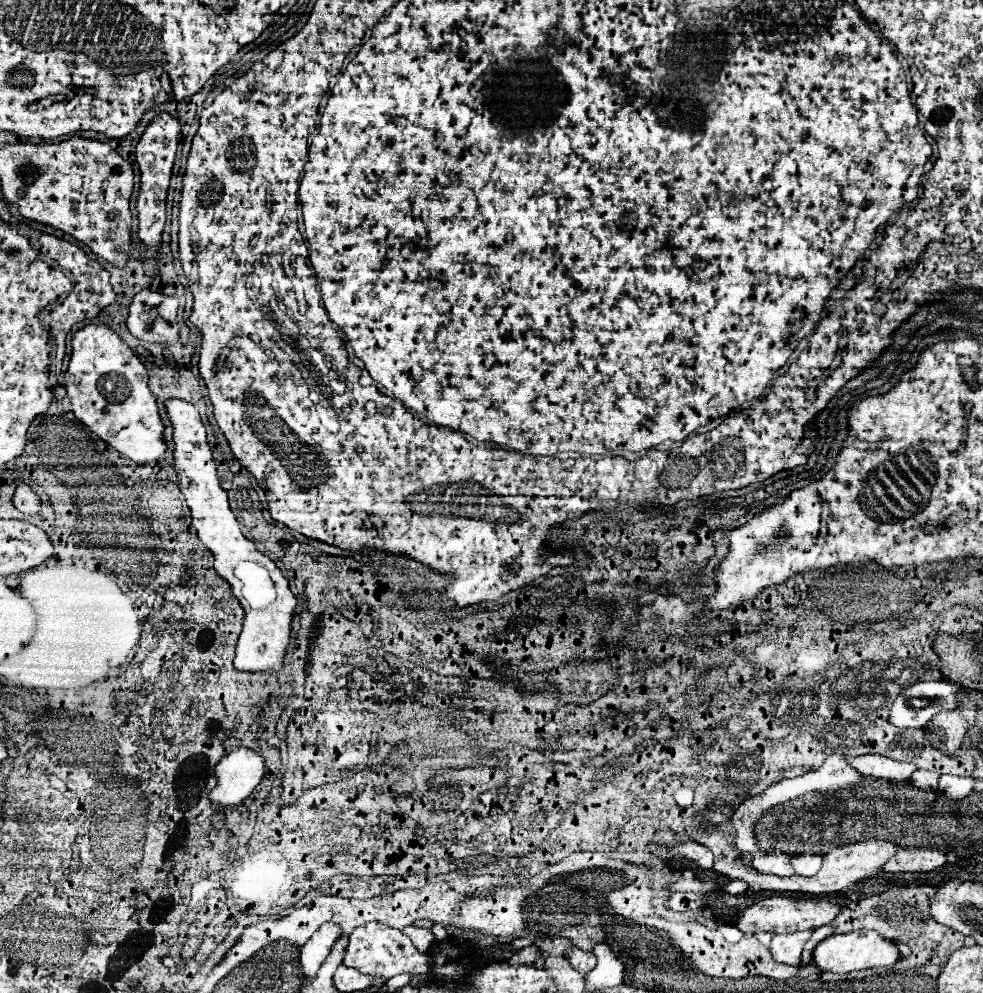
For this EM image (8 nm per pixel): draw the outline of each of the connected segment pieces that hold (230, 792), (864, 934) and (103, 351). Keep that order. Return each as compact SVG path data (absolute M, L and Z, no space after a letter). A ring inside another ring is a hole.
M246 747L222 757L216 765L218 787L210 793L210 801L218 807L240 805L262 781L264 759Z
M864 929L844 935L832 935L820 941L812 951L812 963L820 967L820 971L830 971L830 973L852 973L870 967L888 967L894 965L898 959L900 953L892 945L892 941L880 937L876 931L864 931Z
M86 325L74 333L72 357L64 375L64 387L68 391L76 419L80 419L90 431L94 431L118 453L126 455L134 463L148 463L158 459L166 451L164 423L158 413L156 395L148 389L148 371L144 363L132 353L132 349L106 325Z

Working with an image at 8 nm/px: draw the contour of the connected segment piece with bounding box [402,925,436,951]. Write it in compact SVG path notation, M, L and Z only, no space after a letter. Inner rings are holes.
M410 925L410 927L404 927L402 931L412 939L412 943L416 943L416 947L420 947L420 951L428 951L432 941L436 941L428 929L420 929L420 927Z

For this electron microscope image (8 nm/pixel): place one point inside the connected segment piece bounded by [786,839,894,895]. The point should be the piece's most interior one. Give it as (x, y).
(844, 866)

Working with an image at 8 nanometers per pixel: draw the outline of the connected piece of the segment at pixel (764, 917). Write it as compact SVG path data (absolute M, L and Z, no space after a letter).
M768 897L764 901L758 901L756 905L748 907L740 921L738 921L738 929L742 933L760 933L760 931L768 931L768 933L778 933L778 935L786 935L786 933L796 933L796 931L806 931L806 929L818 929L822 925L828 925L836 915L840 913L840 905L828 901L826 897L816 897L816 899L790 899L790 897Z

